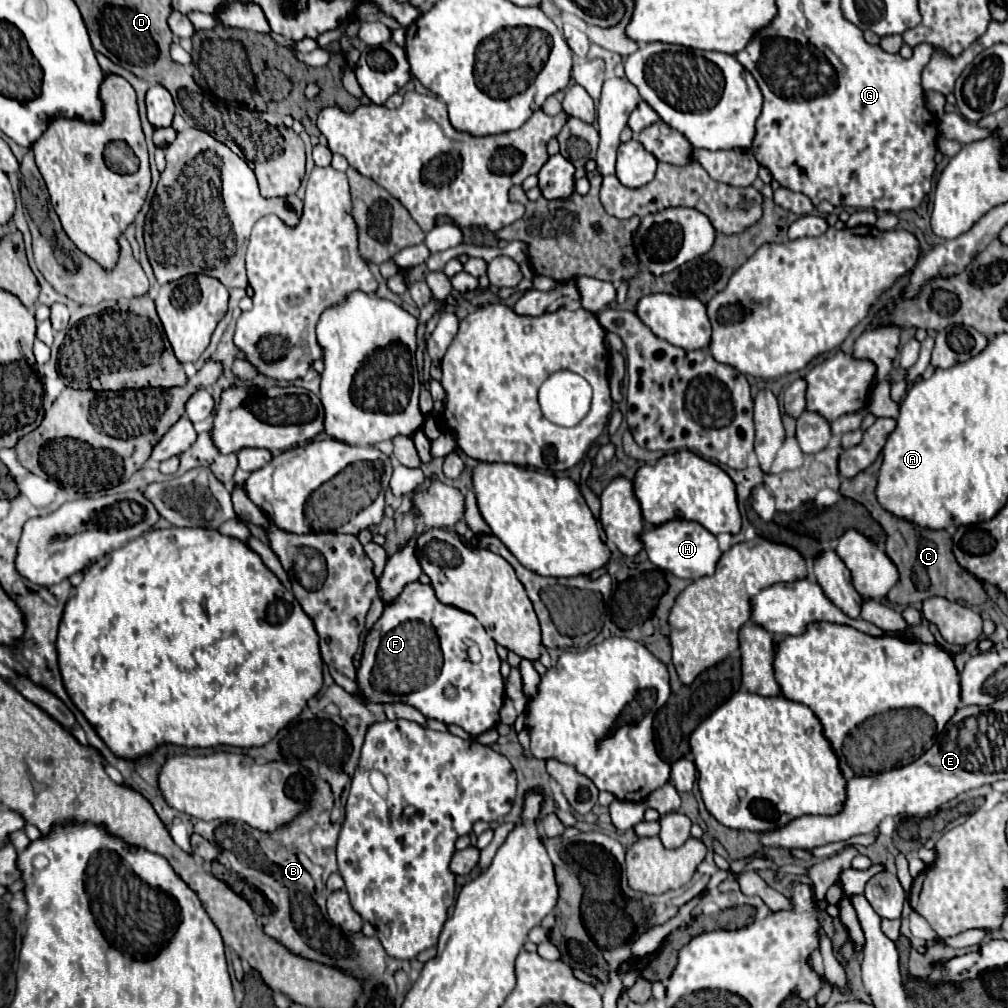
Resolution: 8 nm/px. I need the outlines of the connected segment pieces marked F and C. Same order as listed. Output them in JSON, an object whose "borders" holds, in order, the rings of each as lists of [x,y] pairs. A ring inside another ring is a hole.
{"borders":[[[[410,582],[410,586],[404,586],[402,594],[398,594],[398,598],[384,608],[380,620],[368,630],[362,662],[356,672],[356,682],[358,692],[362,694],[362,702],[406,702],[420,710],[426,718],[440,720],[444,724],[456,724],[472,736],[496,728],[500,722],[500,708],[504,704],[504,680],[500,676],[496,642],[486,634],[484,626],[472,614],[466,614],[456,606],[446,606],[438,602],[434,588],[420,582]],[[466,640],[474,640],[478,644],[482,654],[480,662],[468,660]],[[446,684],[458,686],[458,698],[448,700],[444,696]]],[[[860,472],[854,478],[844,478],[840,492],[844,496],[854,498],[856,502],[864,504],[868,508],[868,512],[882,524],[882,528],[888,534],[886,554],[892,558],[892,562],[900,570],[900,580],[888,592],[888,600],[892,604],[912,606],[912,604],[924,602],[930,596],[944,596],[948,600],[962,600],[964,598],[964,602],[968,602],[968,604],[982,604],[988,598],[984,588],[982,588],[982,582],[978,582],[970,572],[960,568],[960,564],[956,562],[956,558],[952,554],[952,538],[950,538],[948,530],[922,528],[910,520],[898,518],[898,516],[882,510],[882,506],[876,500],[876,494],[874,494],[876,484],[878,484],[876,474]],[[962,588],[964,588],[964,596],[962,596]]]]}

